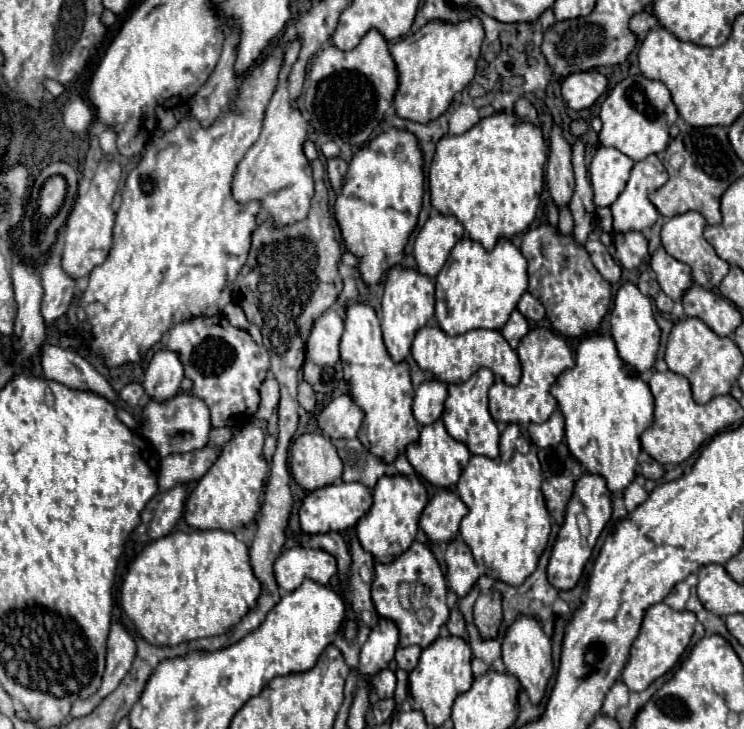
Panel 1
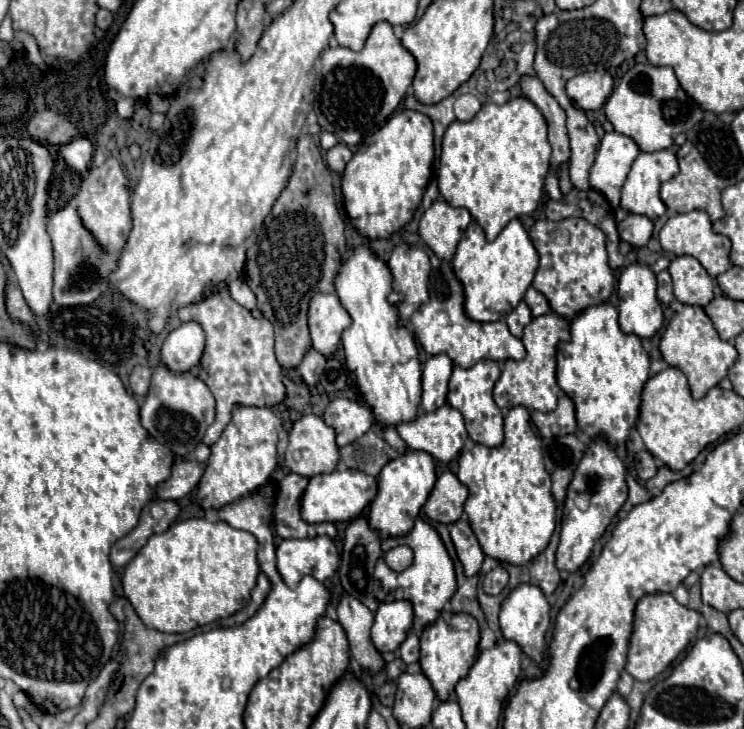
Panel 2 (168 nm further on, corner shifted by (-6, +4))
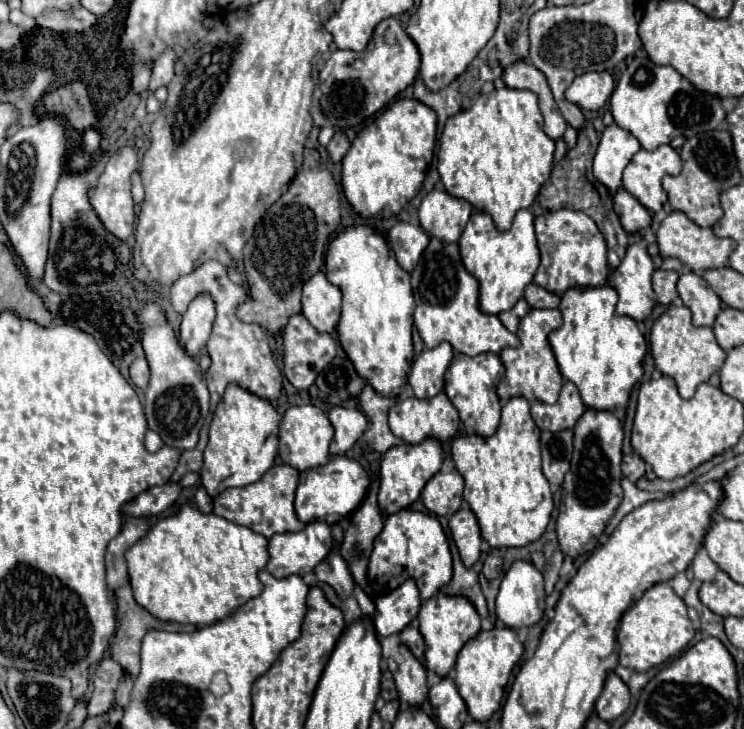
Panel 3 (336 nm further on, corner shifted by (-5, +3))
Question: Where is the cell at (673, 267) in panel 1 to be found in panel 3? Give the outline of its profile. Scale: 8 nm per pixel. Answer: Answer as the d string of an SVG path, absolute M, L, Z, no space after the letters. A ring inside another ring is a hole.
M693 271L681 273L677 281L677 293L683 299L683 305L693 313L695 325L711 327L715 323L715 317L721 311L721 299L701 275Z

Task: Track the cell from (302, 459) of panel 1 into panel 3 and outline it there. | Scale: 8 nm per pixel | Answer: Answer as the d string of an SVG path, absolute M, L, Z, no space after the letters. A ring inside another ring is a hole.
M315 405L289 407L279 425L279 457L285 465L291 465L297 471L311 469L315 465L327 465L331 459L329 443L333 439L333 425L327 415Z

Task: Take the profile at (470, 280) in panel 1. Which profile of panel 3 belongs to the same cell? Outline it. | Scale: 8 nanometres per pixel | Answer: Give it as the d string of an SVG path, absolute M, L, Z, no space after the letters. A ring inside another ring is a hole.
M521 209L513 219L511 229L505 233L495 229L493 219L487 213L473 213L461 233L459 251L465 269L479 281L479 309L487 315L499 315L513 309L539 267L539 249L531 211Z

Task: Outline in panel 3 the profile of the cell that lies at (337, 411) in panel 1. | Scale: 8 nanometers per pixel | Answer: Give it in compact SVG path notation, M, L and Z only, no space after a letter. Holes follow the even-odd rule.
M333 407L329 421L335 427L335 437L329 447L331 455L349 451L367 429L367 417L355 407Z

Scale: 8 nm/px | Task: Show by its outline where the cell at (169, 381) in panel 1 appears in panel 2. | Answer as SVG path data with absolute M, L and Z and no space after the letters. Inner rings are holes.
M182 322L164 340L160 360L164 360L168 368L180 368L180 372L186 372L200 364L204 346L206 336L202 326L198 322Z

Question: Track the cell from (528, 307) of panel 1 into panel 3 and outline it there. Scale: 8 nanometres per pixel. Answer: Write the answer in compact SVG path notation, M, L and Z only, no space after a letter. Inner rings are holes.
M531 283L525 289L525 301L531 309L557 309L559 307L559 295L549 293L547 289Z

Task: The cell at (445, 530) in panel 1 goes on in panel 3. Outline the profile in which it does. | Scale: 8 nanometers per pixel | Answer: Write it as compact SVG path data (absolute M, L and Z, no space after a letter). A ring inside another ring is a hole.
M457 471L437 473L423 489L423 505L437 517L449 517L463 505L463 477Z

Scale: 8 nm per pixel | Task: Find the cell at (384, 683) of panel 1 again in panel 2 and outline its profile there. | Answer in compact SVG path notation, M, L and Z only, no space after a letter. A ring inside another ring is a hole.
M342 592L338 606L338 622L344 626L350 642L350 656L360 664L360 668L368 674L374 674L382 668L384 660L372 644L370 628L374 622L374 614L354 596Z

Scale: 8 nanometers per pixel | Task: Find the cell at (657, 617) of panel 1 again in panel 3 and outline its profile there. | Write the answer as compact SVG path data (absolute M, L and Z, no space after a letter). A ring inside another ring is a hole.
M657 583L643 593L643 597L623 615L617 641L619 641L619 663L637 673L649 671L651 667L663 665L665 661L679 655L687 643L695 637L693 623L687 615L687 605L675 595L669 583Z

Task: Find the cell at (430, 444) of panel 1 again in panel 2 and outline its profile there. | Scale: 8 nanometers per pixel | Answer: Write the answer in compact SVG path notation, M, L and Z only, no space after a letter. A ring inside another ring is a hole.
M444 404L434 412L420 412L412 422L398 424L396 430L398 430L400 438L406 442L408 448L426 450L438 462L450 462L452 458L456 458L462 452L462 448L466 444L466 438L468 438L462 414L456 408L452 408L450 404Z

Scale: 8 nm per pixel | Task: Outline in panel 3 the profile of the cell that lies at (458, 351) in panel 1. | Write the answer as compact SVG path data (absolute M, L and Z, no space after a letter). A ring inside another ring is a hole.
M431 239L419 265L411 273L411 285L415 297L413 323L427 349L447 341L457 353L475 357L479 353L501 353L505 347L519 347L519 337L507 331L497 315L485 315L479 311L479 285L477 279L463 267L457 243Z

